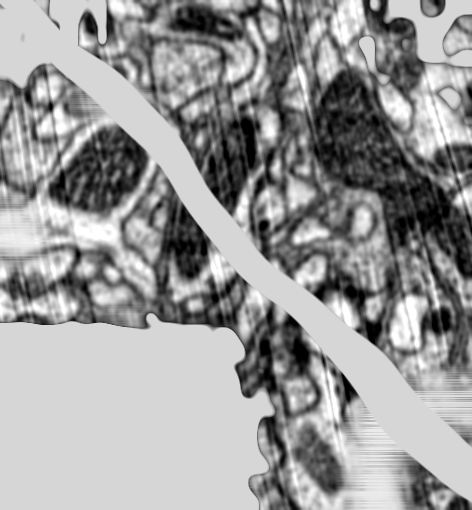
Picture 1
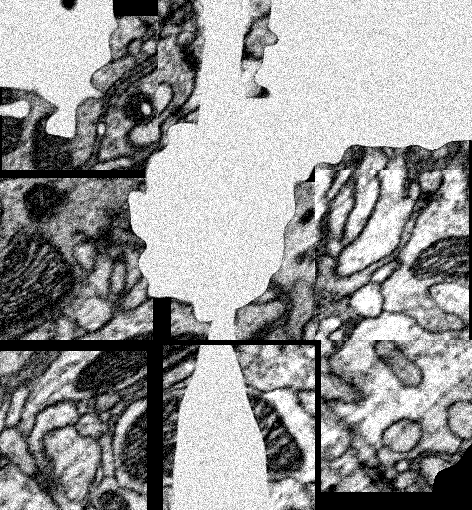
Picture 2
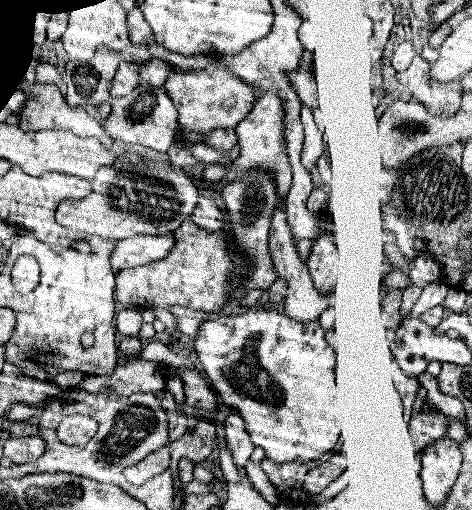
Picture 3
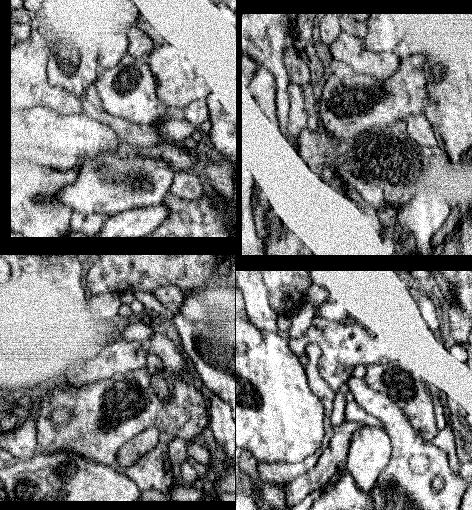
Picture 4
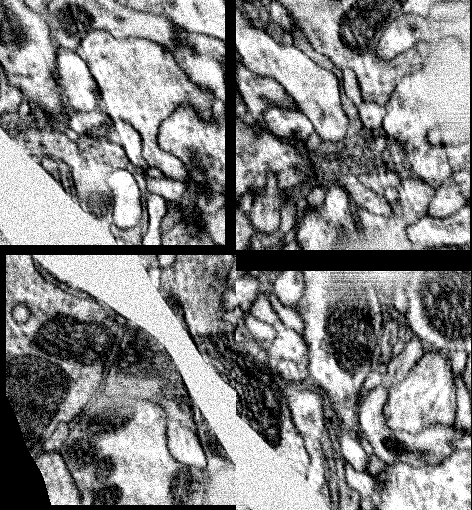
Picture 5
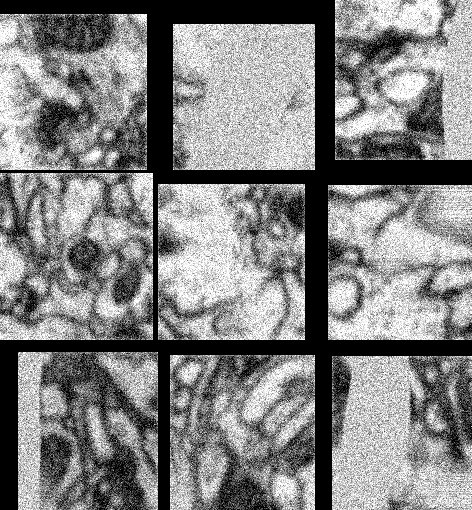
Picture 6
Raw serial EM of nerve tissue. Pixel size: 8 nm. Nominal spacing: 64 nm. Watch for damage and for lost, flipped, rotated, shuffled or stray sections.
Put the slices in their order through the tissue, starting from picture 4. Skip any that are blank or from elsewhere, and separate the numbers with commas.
4, 3, 6, 2, 5, 1

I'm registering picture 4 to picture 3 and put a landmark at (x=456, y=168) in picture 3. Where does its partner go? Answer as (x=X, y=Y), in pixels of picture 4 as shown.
(x=399, y=135)

